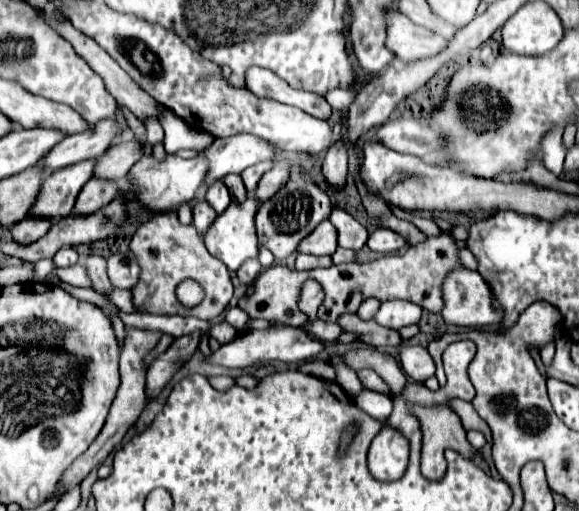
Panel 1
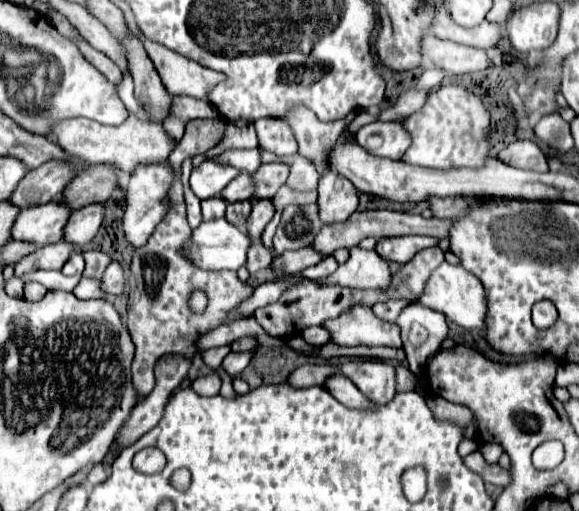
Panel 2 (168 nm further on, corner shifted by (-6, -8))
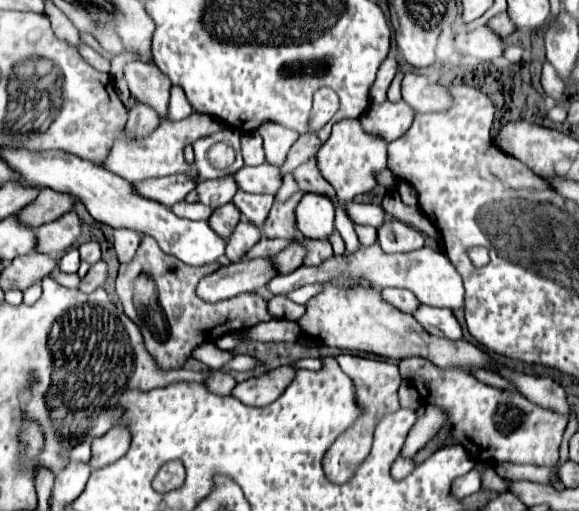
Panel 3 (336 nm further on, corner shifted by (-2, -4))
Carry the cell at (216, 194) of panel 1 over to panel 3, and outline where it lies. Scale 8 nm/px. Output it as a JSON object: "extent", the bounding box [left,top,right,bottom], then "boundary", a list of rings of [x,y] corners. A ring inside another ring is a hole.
{"extent":[233,163,281,193],"boundary":[[[269,163],[257,167],[241,167],[237,173],[233,173],[233,179],[237,183],[237,189],[245,193],[277,193],[277,189],[281,187],[279,167],[273,167]]]}

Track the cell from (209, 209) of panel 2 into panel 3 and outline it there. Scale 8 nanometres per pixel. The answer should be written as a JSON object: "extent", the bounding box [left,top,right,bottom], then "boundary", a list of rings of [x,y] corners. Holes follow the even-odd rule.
{"extent":[197,177,235,209],"boundary":[[[219,177],[219,179],[203,179],[197,185],[197,195],[199,195],[199,203],[209,205],[211,209],[217,209],[225,203],[229,203],[235,195],[235,181],[231,181],[229,177]]]}

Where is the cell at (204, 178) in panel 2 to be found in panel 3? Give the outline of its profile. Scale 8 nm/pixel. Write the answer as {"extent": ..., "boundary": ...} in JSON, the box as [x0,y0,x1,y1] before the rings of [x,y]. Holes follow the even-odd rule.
{"extent":[135,173,199,207],"boundary":[[[185,173],[159,177],[159,179],[147,179],[141,183],[135,183],[135,189],[143,193],[143,197],[151,197],[153,201],[159,201],[161,205],[173,207],[175,203],[183,201],[191,191],[195,191],[199,179],[187,177]]]}

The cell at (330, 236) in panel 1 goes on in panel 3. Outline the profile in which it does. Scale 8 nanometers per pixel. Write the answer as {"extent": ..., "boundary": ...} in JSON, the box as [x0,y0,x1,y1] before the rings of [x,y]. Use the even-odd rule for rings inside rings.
{"extent":[197,257,279,303],"boundary":[[[261,257],[251,261],[241,259],[239,263],[231,263],[203,277],[197,285],[197,295],[203,301],[215,303],[245,291],[259,291],[277,275],[279,275],[279,269],[273,257]]]}

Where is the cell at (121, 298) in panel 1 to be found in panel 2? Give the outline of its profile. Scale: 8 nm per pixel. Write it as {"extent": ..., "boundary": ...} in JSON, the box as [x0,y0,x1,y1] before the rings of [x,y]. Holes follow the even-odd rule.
{"extent":[73,277,105,299],"boundary":[[[83,277],[79,281],[79,285],[73,289],[73,295],[77,299],[99,299],[99,297],[105,297],[105,293],[99,289],[99,281],[87,279],[87,277]]]}

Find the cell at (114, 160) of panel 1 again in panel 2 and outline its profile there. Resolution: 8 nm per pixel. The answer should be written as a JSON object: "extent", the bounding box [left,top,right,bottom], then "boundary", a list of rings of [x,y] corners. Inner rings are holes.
{"extent":[63,165,117,211],"boundary":[[[89,165],[83,173],[71,179],[63,189],[63,205],[71,211],[91,203],[109,201],[117,191],[117,173],[111,165]]]}

